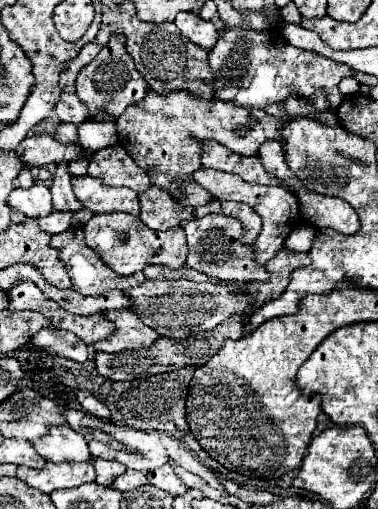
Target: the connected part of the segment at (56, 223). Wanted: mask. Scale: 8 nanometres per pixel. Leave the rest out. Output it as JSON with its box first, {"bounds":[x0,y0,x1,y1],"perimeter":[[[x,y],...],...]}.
{"bounds":[38,211,72,235],"perimeter":[[[54,211],[48,217],[38,217],[40,229],[50,233],[50,235],[56,235],[56,233],[62,233],[62,231],[70,229],[70,221],[72,221],[70,211]]]}

